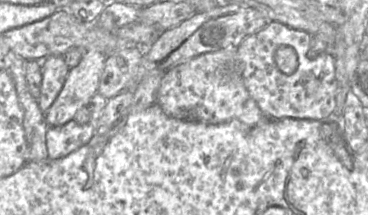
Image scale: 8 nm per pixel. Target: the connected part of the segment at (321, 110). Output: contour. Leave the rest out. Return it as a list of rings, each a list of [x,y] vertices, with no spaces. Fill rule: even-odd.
[[[270,21],[261,30],[247,36],[237,47],[244,85],[266,118],[315,121],[333,119],[338,86],[335,60],[329,50],[309,59],[307,52],[310,49],[311,37],[305,31]],[[281,46],[292,47],[297,54],[298,66],[291,75],[283,74],[276,66],[274,54]]]

